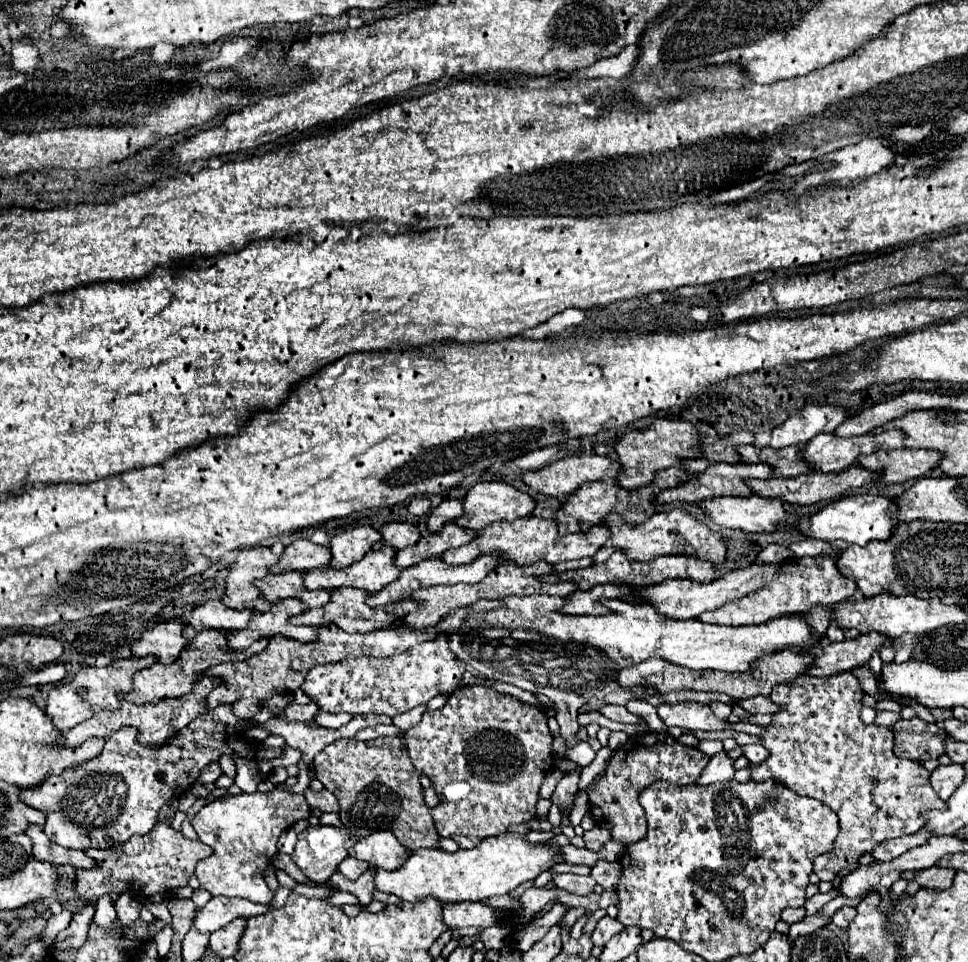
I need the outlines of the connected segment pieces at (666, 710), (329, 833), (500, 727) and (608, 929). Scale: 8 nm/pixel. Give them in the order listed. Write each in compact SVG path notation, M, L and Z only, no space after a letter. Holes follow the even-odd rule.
M680 702L680 704L662 704L658 706L658 716L662 722L672 728L688 728L688 730L724 730L728 722L718 720L710 706L702 706L696 702Z
M308 826L298 834L298 842L290 858L306 878L316 884L324 884L350 854L354 842L356 840L350 838L344 828Z
M462 686L462 690L452 694L442 708L424 712L420 724L404 732L406 748L414 766L430 778L440 796L440 804L432 808L432 818L436 832L442 838L452 838L460 848L476 848L484 838L502 834L508 826L528 822L536 816L536 802L540 798L538 790L546 772L552 768L552 734L546 720L544 712L516 700L514 696L498 694L486 686ZM432 760L436 760L436 766L428 766ZM462 782L468 784L464 794Z
M604 916L602 920L598 920L596 930L592 932L592 942L594 942L594 946L604 946L614 934L618 934L622 930L624 930L624 924L622 922L618 922L616 918Z

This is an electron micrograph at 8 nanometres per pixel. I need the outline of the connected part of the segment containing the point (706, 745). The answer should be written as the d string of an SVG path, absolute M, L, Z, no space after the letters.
M700 740L698 748L700 748L704 754L714 756L714 754L718 754L718 752L722 750L722 742L720 742L720 740Z

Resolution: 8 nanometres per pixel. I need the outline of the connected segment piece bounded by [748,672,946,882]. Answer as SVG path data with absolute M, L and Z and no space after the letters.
M838 672L826 678L814 678L814 676L798 676L786 684L774 686L770 698L784 706L786 710L780 710L772 716L772 724L766 728L762 736L762 744L768 748L770 756L762 764L750 764L752 780L778 780L796 794L816 798L824 802L828 808L832 808L840 818L840 834L834 842L834 850L830 854L822 854L814 860L814 872L820 880L834 880L846 866L858 862L858 858L866 852L872 852L872 848L890 838L900 838L904 834L918 832L926 820L922 818L924 812L932 808L946 810L946 802L938 798L938 794L932 790L928 778L930 772L912 760L898 760L892 752L892 728L884 726L866 726L860 718L862 710L862 696L864 690L860 688L856 676L852 672Z

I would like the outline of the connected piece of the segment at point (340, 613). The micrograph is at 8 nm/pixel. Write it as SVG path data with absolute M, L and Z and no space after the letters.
M334 588L330 590L330 602L322 608L324 618L330 624L340 626L346 632L374 632L392 626L398 614L388 614L384 608L366 606L368 594L354 588Z

